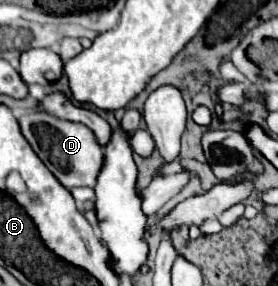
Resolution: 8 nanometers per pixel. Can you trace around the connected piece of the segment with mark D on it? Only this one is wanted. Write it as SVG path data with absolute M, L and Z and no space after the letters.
M29 111L19 117L21 133L37 153L37 157L47 165L47 169L59 179L67 189L71 187L93 187L97 173L103 165L103 147L95 141L91 129L81 123L71 123L57 119L53 115L45 115L45 111Z

